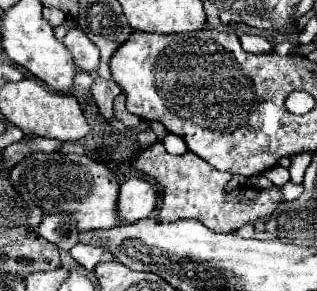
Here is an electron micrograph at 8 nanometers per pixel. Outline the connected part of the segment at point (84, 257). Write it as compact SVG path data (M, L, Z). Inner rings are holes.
M76 244L72 250L70 250L72 258L82 266L86 268L88 272L92 272L96 268L96 264L100 262L108 262L108 260L114 260L114 256L104 250L104 248L96 248L96 246L88 246L88 244Z

